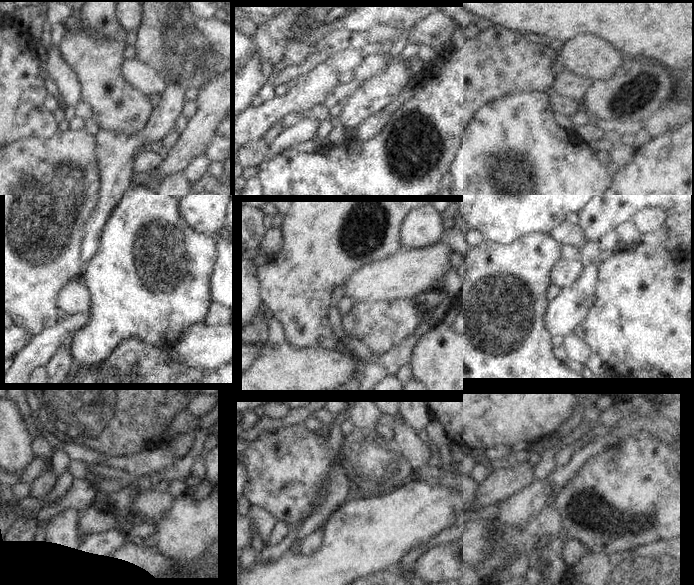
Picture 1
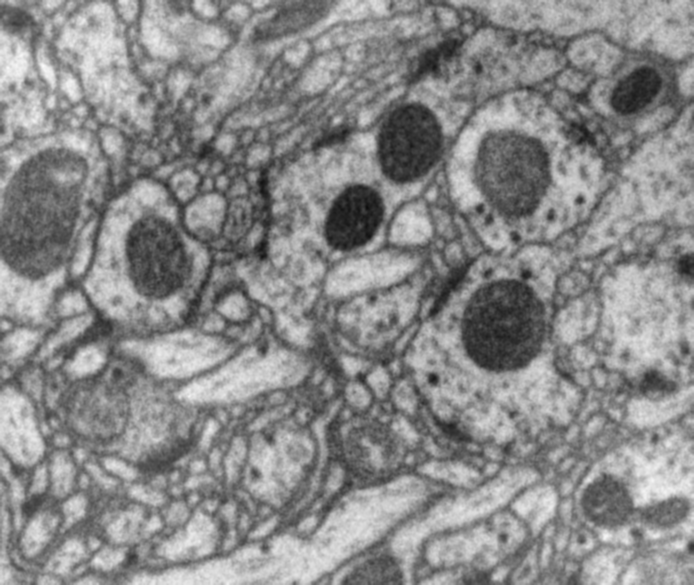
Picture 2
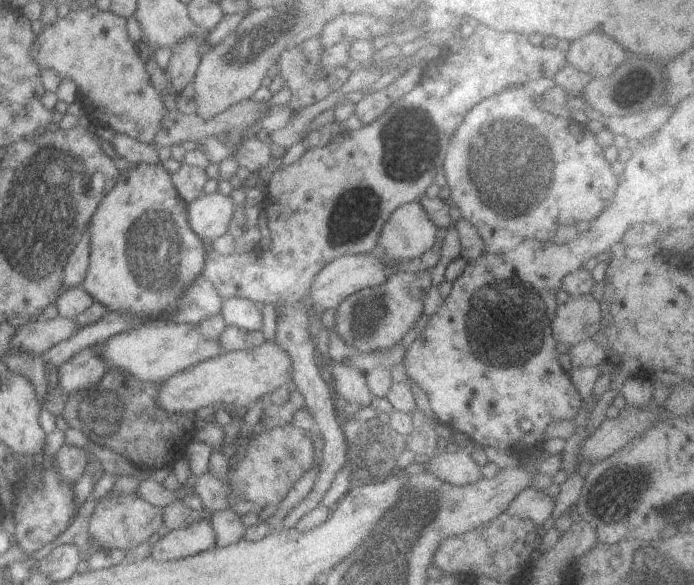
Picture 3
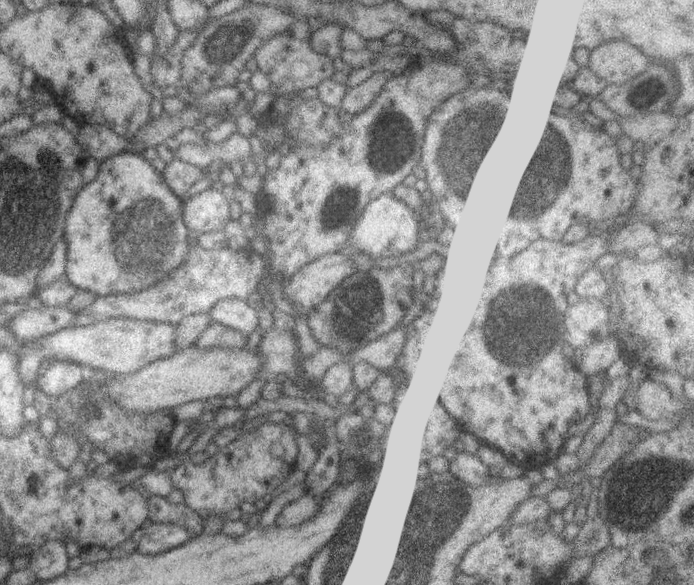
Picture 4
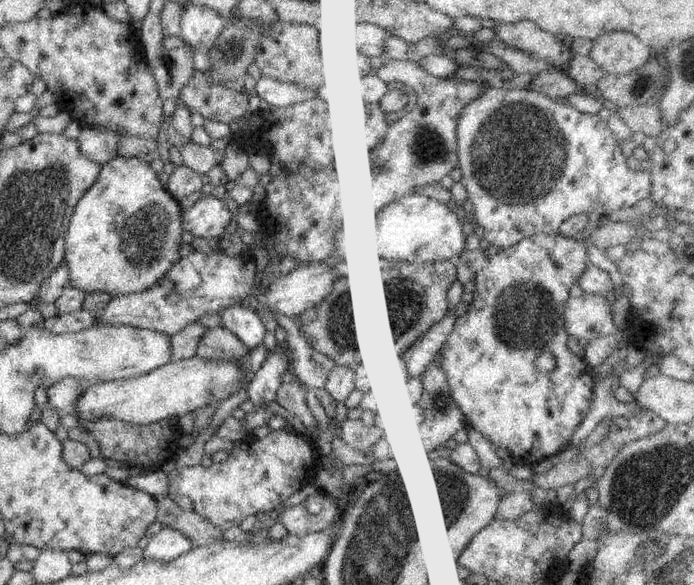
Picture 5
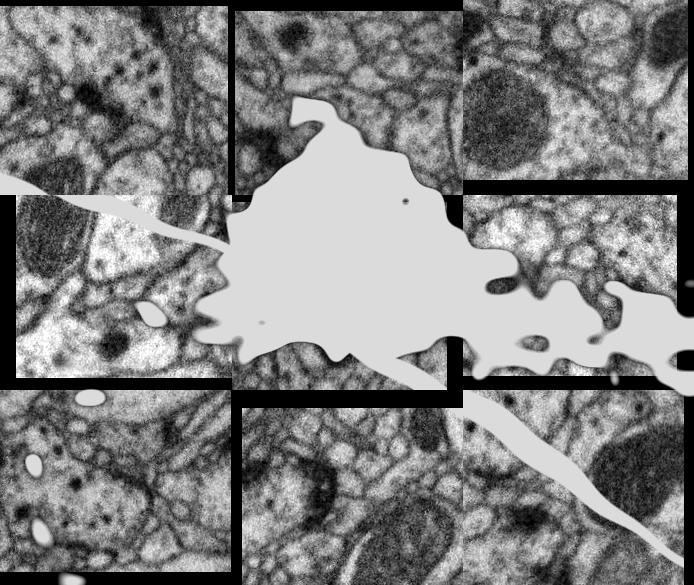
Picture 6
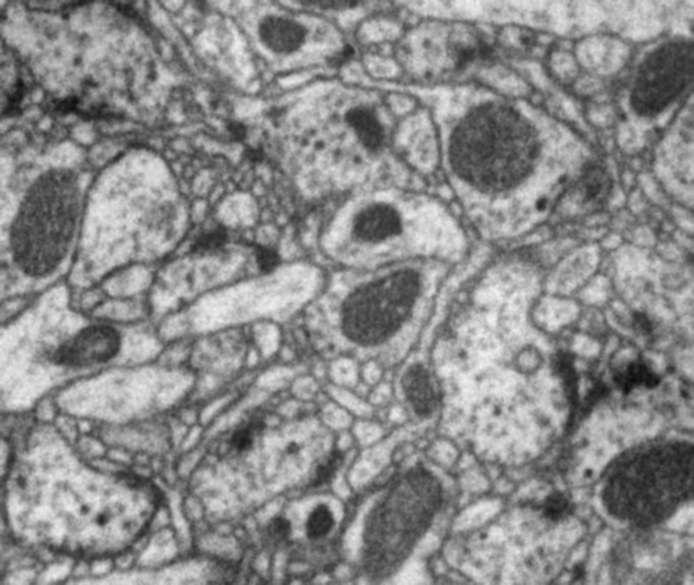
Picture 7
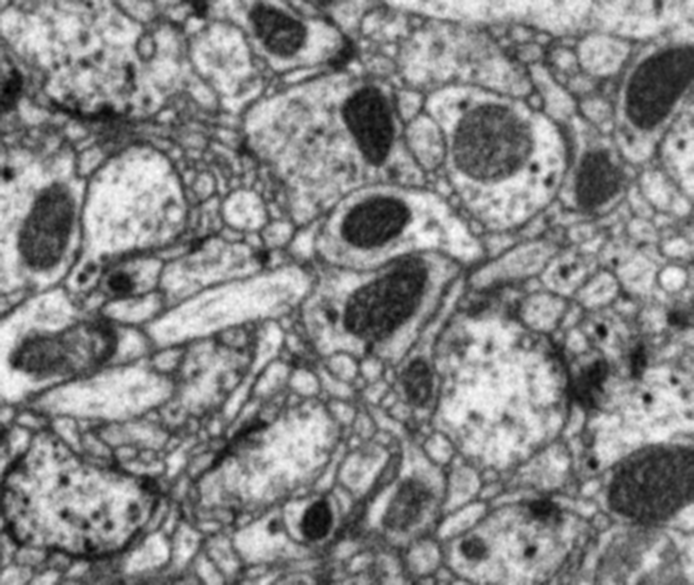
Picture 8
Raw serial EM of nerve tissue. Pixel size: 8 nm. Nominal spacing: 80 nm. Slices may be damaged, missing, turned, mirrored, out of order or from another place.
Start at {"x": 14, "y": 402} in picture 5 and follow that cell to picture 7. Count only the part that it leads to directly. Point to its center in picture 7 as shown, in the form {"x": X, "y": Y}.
{"x": 11, "y": 367}

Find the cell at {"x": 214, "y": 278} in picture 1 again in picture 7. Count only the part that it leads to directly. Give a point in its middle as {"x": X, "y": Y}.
{"x": 268, "y": 337}

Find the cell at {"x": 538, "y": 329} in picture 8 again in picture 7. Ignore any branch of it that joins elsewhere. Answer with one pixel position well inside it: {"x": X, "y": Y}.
{"x": 551, "y": 314}

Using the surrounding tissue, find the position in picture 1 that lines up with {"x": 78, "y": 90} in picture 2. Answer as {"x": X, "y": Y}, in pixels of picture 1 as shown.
{"x": 76, "y": 92}

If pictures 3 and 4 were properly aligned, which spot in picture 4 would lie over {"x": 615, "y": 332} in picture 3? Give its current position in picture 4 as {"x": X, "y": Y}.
{"x": 625, "y": 335}

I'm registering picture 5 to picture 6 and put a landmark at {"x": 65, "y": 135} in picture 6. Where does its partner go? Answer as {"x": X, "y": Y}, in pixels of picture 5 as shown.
{"x": 49, "y": 145}

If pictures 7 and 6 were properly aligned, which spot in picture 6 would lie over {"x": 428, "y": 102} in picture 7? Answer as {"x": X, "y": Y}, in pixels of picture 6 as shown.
{"x": 440, "y": 95}

